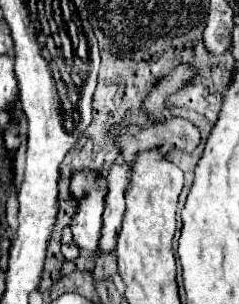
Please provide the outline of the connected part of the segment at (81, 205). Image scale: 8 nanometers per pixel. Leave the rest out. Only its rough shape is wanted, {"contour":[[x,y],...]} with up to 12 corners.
{"contour":[[73,170],[73,242],[99,254],[107,188],[97,170]]}

